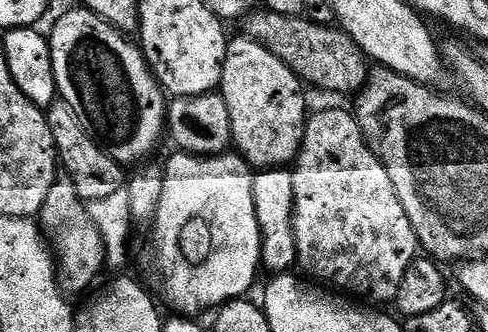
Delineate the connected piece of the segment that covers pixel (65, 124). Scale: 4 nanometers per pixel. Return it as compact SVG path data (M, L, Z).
M57 100L46 110L48 126L56 143L58 160L67 179L76 189L82 201L101 200L112 195L125 183L124 168L79 123L80 118L65 101Z

